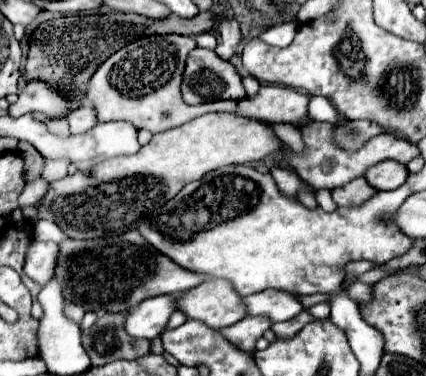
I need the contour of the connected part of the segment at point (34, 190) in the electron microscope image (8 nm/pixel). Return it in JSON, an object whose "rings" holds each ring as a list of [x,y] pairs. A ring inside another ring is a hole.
{"rings":[[[36,180],[36,182],[30,182],[30,184],[26,184],[26,188],[24,188],[24,192],[20,194],[20,210],[22,208],[26,208],[26,206],[32,206],[32,204],[36,204],[42,196],[44,196],[44,192],[46,192],[46,184],[44,184],[44,180]]]}

